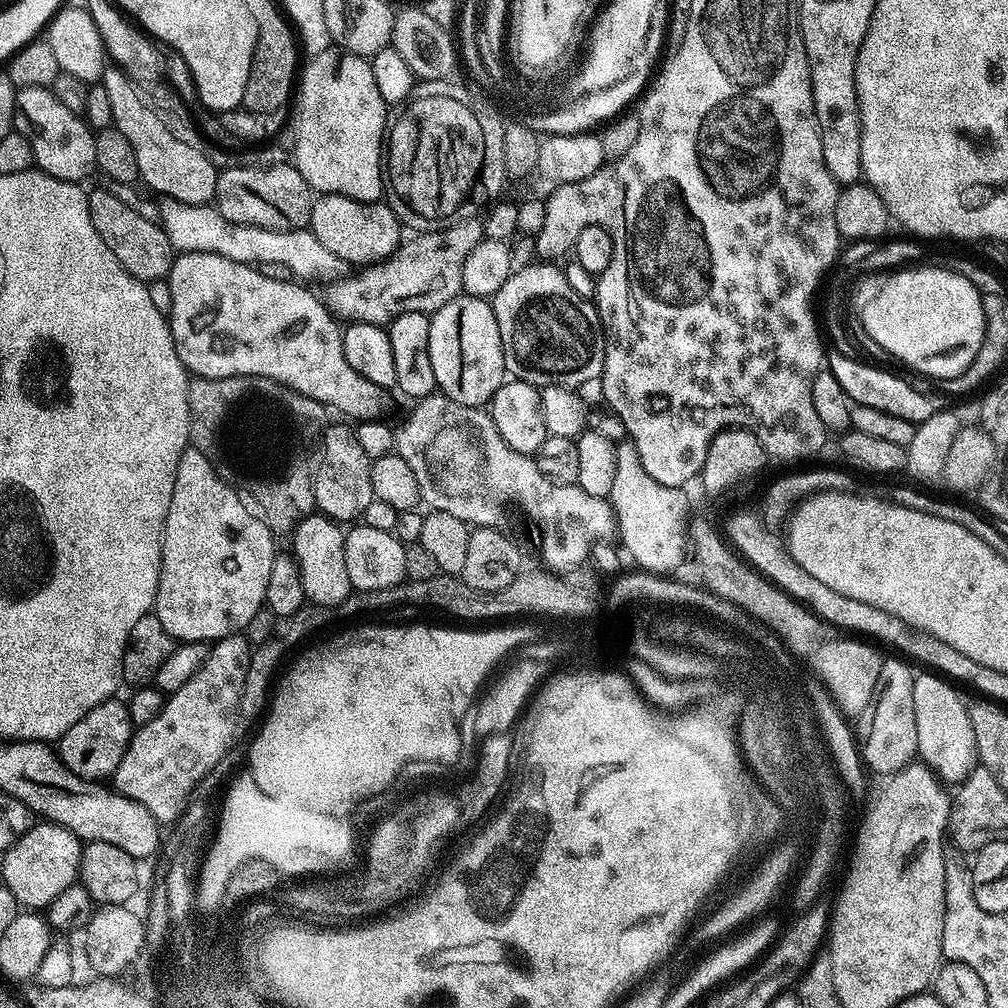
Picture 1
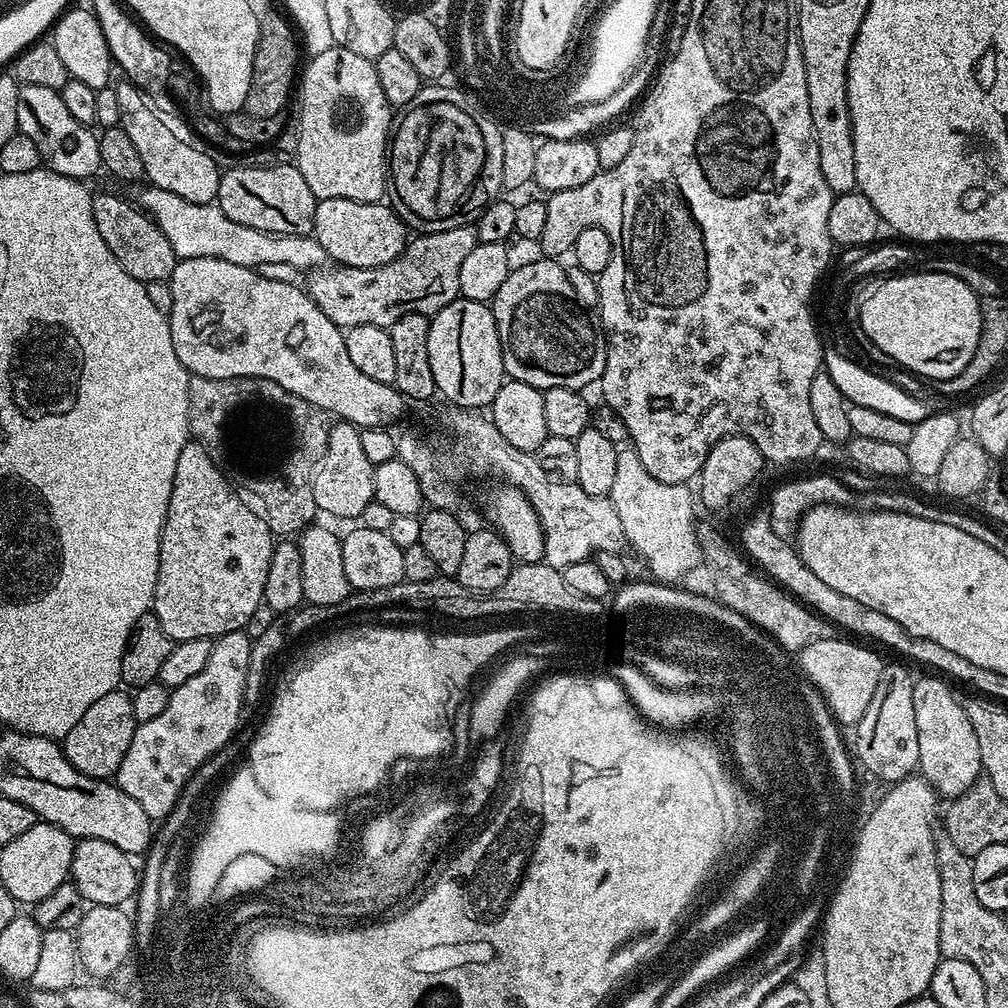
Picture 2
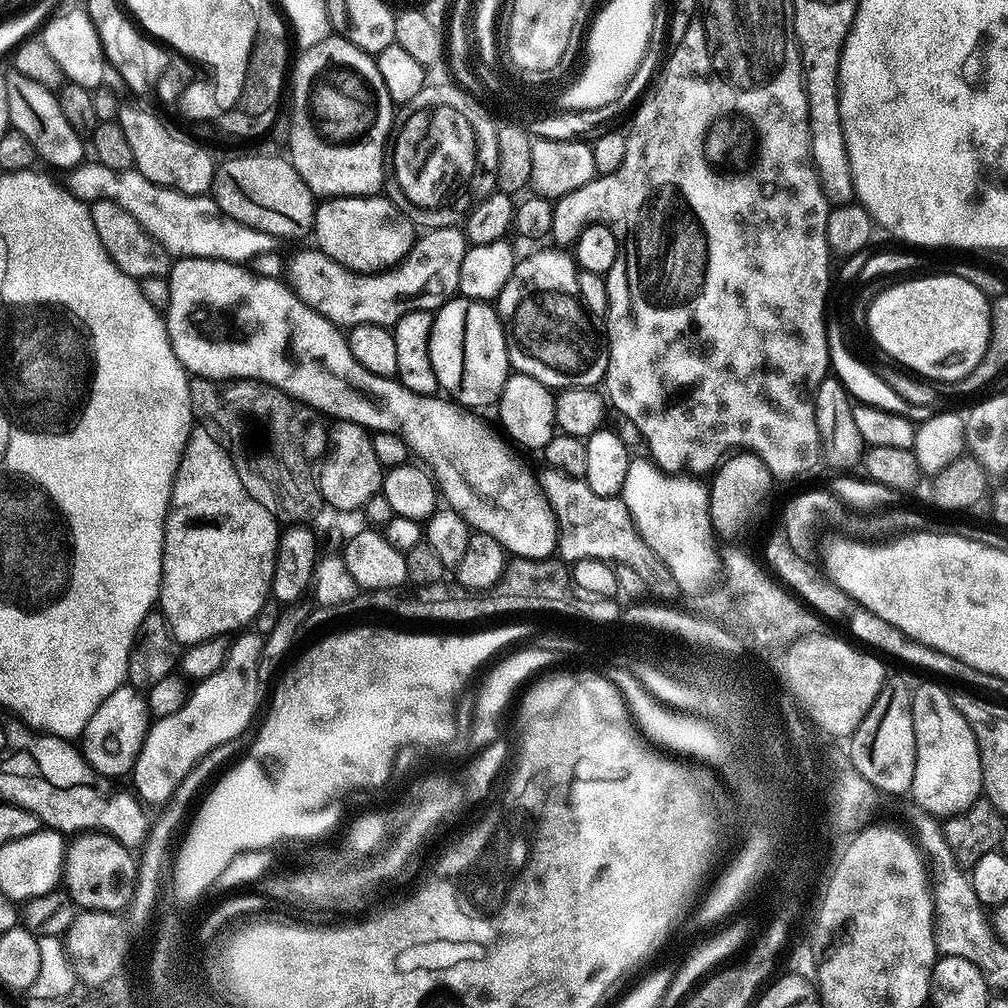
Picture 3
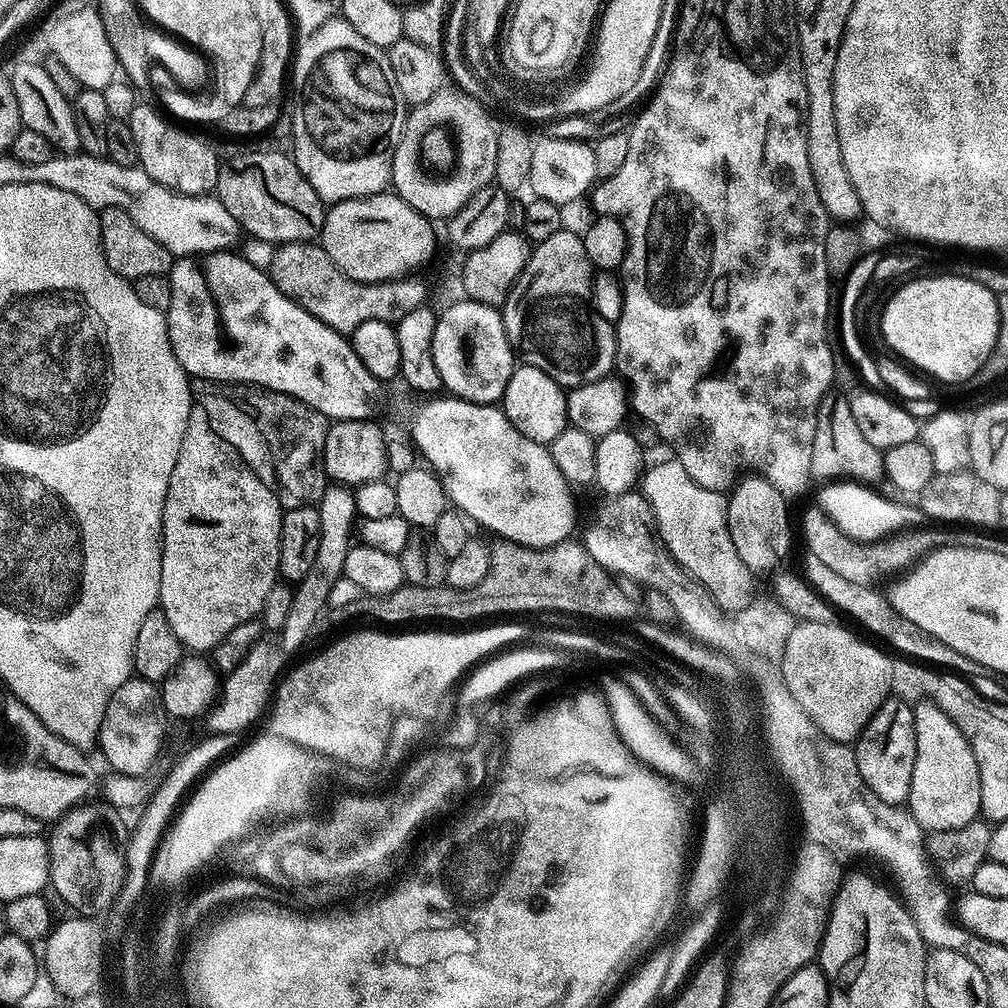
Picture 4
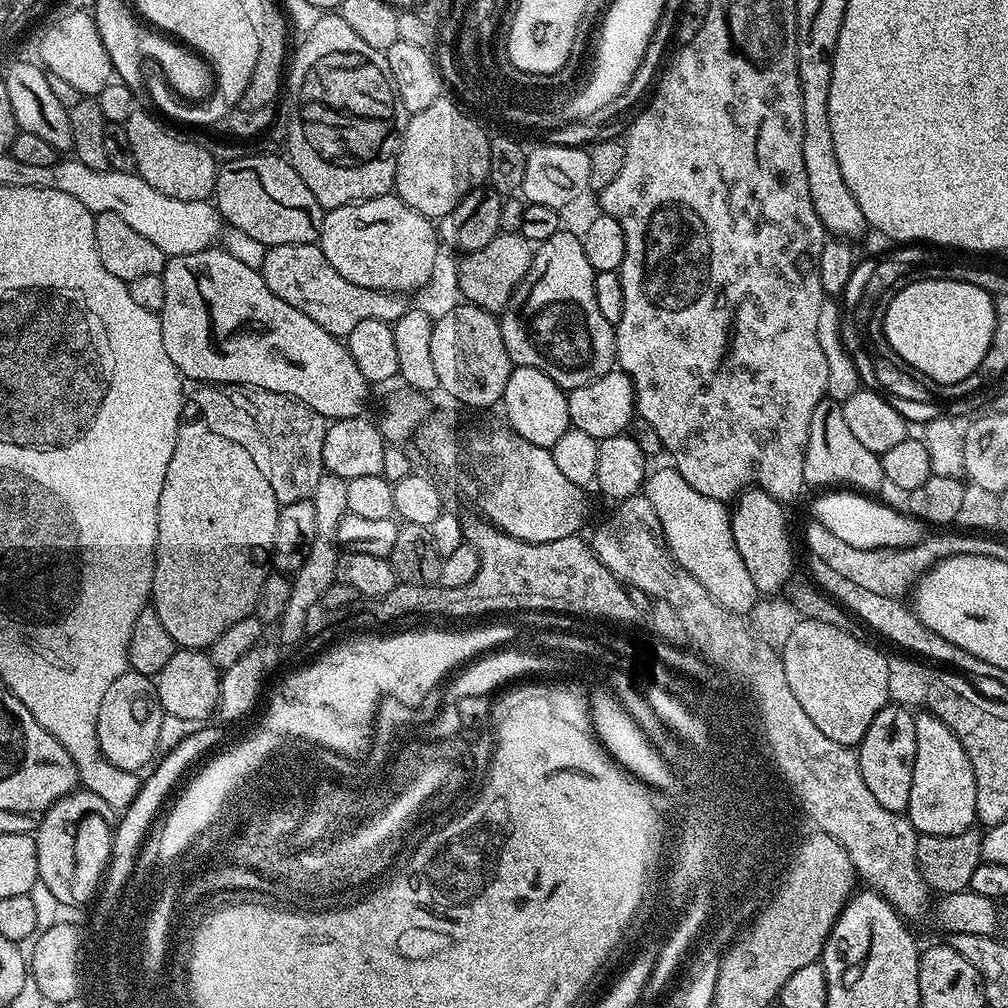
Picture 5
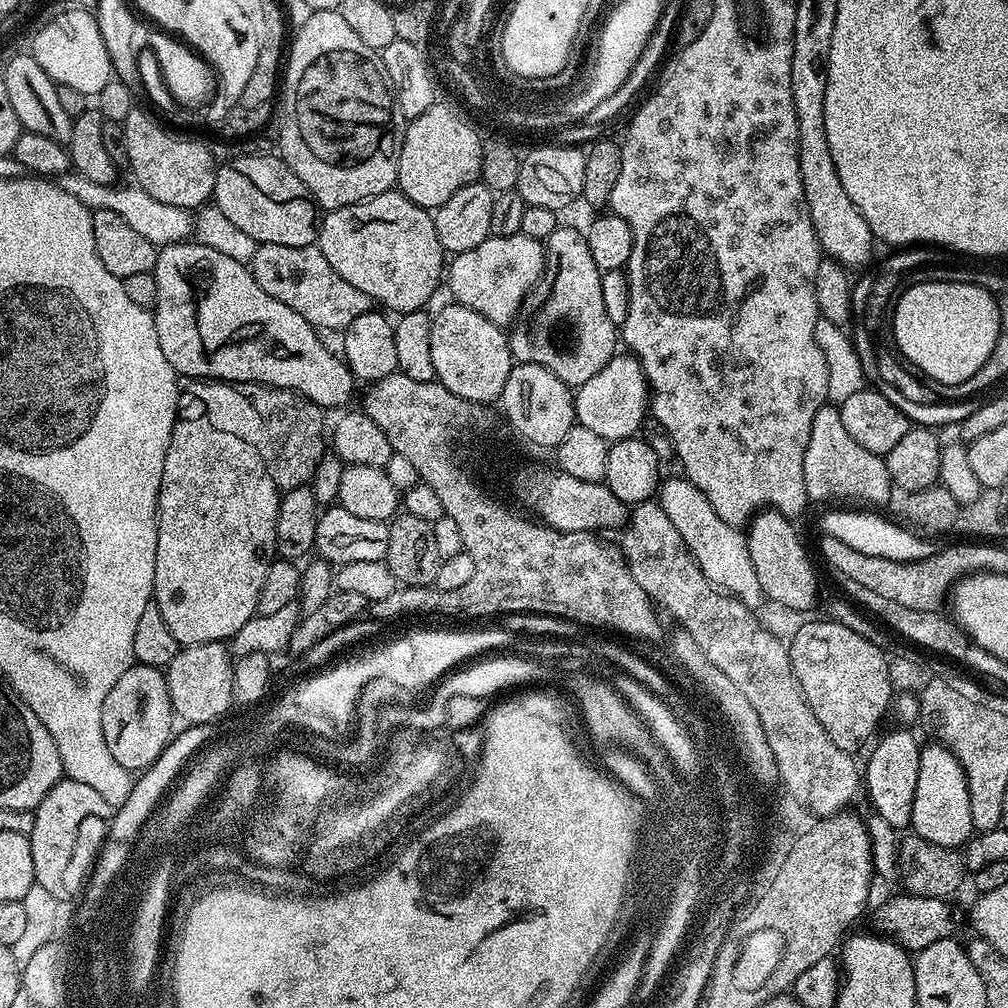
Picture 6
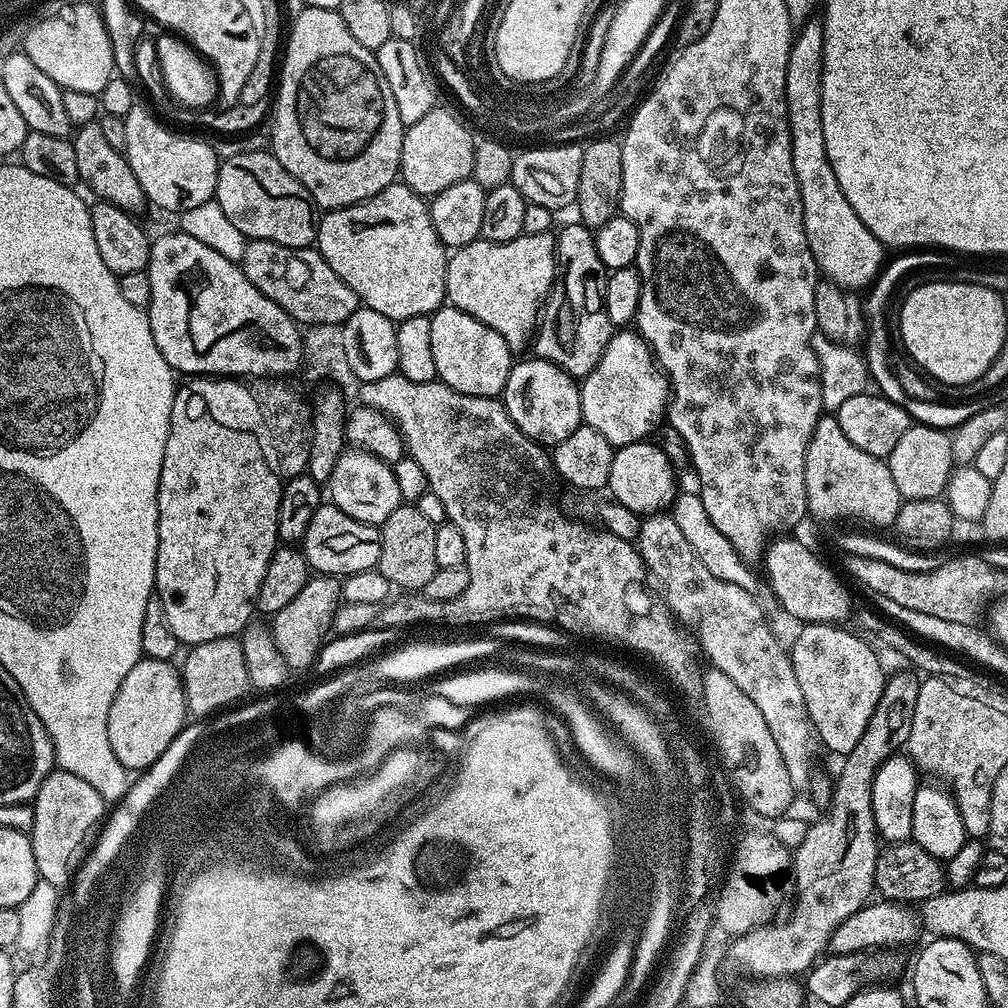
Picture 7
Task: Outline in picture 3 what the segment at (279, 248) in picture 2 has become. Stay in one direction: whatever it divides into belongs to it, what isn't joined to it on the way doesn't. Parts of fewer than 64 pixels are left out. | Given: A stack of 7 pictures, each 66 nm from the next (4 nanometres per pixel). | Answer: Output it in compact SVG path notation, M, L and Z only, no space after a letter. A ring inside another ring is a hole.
M81 162L67 173L66 187L85 202L109 200L118 202L122 210L134 214L138 222L173 258L197 256L211 260L229 260L232 264L247 265L256 255L275 249L277 237L254 230L226 214L211 195L188 196L160 184L150 182L135 167L110 170L95 162Z

